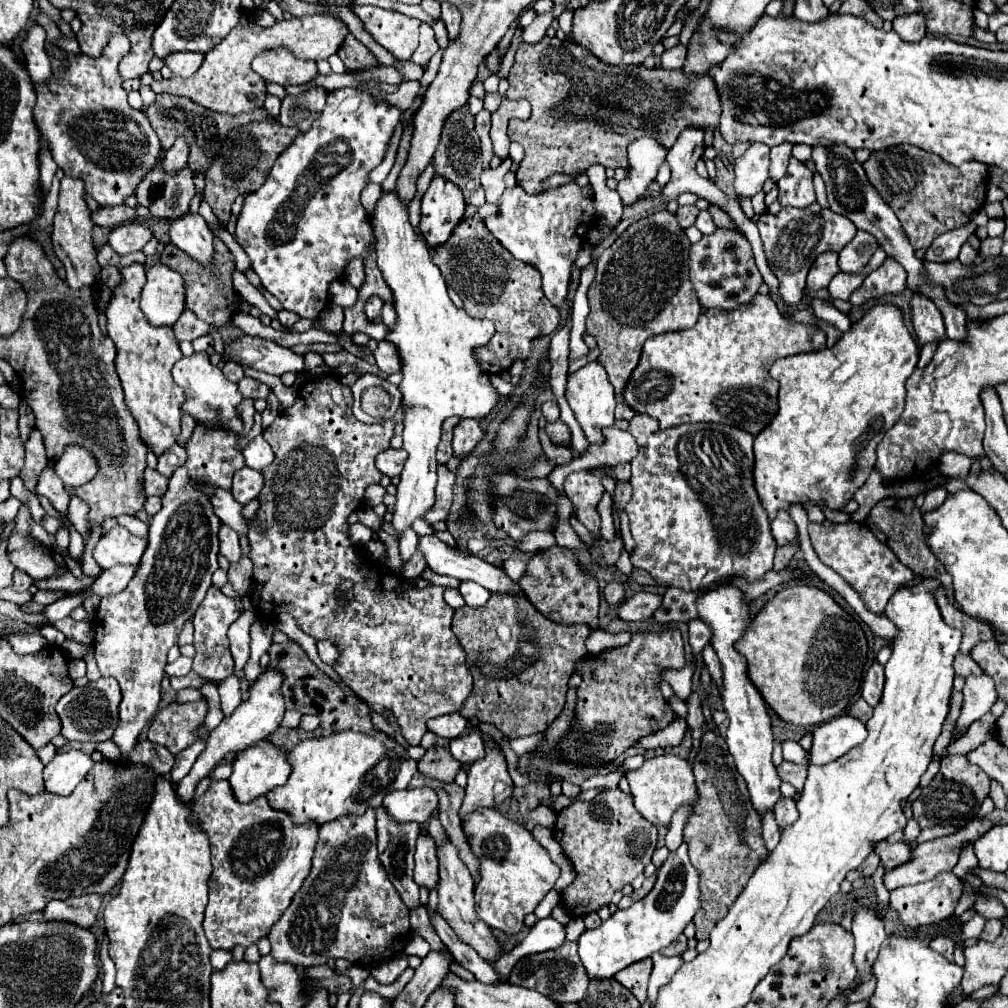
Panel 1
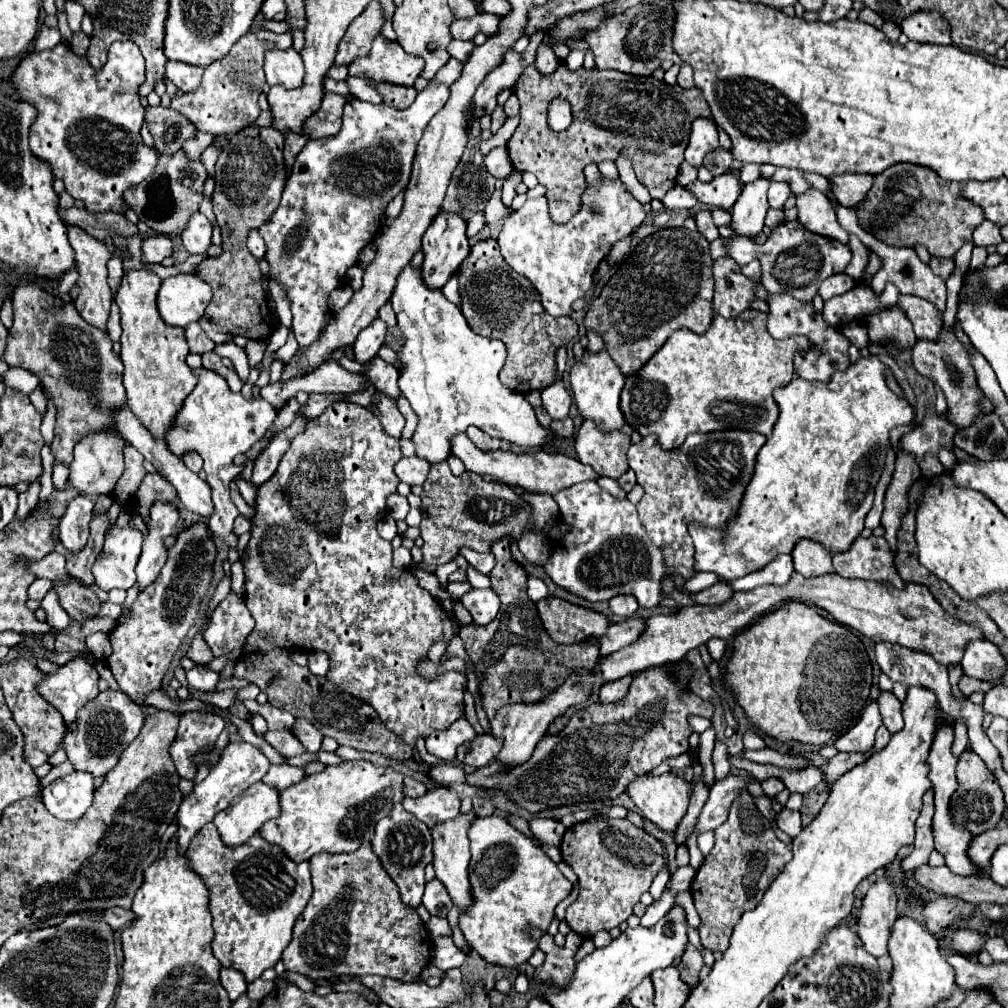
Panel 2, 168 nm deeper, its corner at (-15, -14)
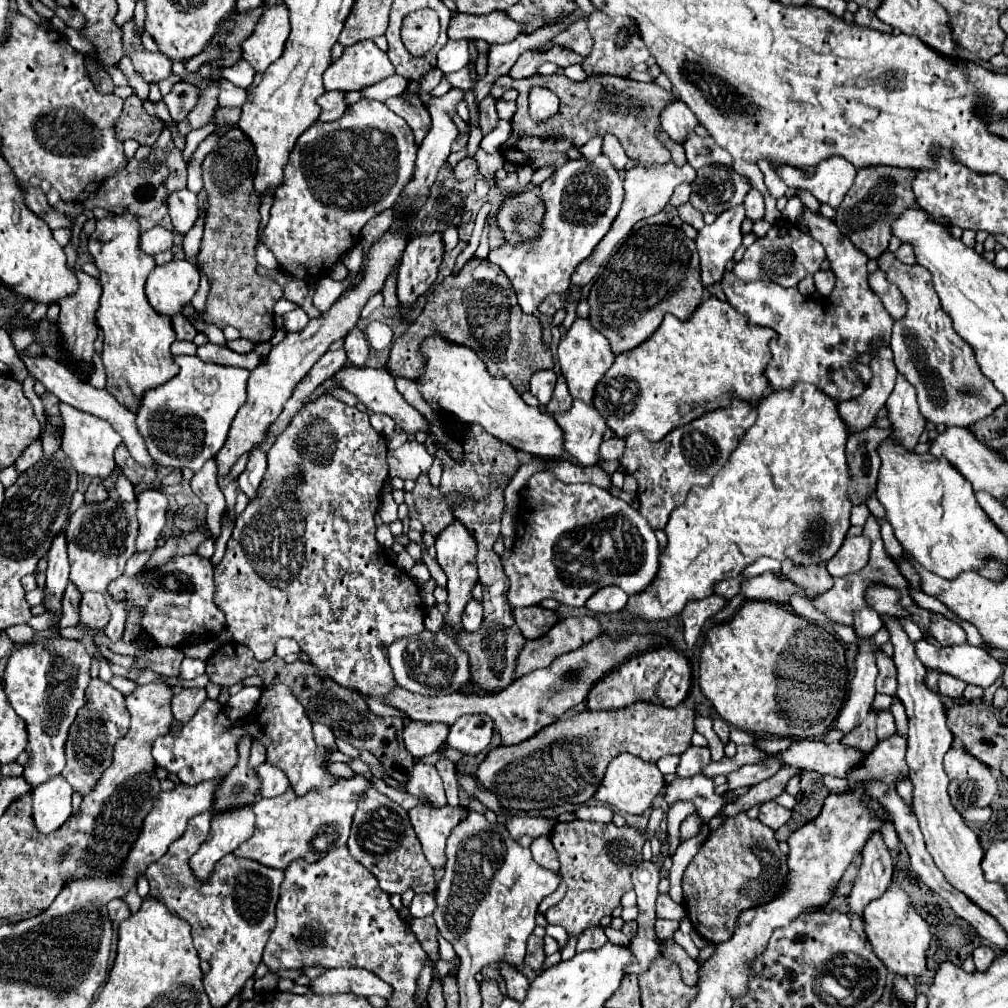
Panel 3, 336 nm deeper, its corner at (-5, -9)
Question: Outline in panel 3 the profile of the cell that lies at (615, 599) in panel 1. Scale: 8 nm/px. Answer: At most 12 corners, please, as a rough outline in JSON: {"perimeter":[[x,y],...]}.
{"perimeter":[[609,585],[589,597],[585,607],[595,613],[615,613],[629,595]]}

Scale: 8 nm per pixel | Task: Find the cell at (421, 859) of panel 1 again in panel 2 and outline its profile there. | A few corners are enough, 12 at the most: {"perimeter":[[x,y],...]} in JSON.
{"perimeter":[[433,878],[423,894],[423,906],[433,916],[453,908],[445,884]]}

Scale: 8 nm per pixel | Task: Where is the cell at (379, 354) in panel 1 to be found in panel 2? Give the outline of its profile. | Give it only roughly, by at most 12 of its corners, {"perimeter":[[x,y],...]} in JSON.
{"perimeter":[[373,358],[367,378],[381,392],[397,398],[399,370]]}

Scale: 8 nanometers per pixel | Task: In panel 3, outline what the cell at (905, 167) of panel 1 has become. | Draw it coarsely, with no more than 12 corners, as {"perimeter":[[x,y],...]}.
{"perimeter":[[865,167],[835,225],[869,259],[889,225],[917,205],[913,171]]}

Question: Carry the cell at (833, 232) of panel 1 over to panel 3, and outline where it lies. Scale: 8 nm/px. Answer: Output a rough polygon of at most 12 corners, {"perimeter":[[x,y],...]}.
{"perimeter":[[777,221],[747,247],[733,273],[795,287],[819,271],[825,251]]}

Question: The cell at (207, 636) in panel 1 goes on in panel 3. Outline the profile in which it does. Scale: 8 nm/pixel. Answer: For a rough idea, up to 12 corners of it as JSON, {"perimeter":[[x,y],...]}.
{"perimeter":[[197,553],[109,585],[165,647],[225,629]]}

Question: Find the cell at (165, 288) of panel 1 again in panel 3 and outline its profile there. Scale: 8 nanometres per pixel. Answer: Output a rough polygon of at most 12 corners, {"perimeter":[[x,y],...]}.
{"perimeter":[[189,261],[157,265],[145,285],[155,311],[181,313],[199,289]]}

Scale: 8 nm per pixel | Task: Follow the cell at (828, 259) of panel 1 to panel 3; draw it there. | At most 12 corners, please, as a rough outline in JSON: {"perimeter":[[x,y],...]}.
{"perimeter":[[817,271],[817,293],[827,297],[835,287],[833,271]]}

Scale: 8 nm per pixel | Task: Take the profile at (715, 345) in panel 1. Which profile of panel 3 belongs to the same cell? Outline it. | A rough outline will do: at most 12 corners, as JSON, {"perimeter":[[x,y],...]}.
{"perimeter":[[707,297],[615,363],[593,407],[661,441],[769,391],[773,329]]}

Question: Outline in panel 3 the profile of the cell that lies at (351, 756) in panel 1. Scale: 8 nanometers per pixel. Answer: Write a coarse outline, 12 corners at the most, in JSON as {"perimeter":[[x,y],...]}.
{"perimeter":[[371,783],[253,805],[255,831],[233,855],[273,869],[347,843]]}

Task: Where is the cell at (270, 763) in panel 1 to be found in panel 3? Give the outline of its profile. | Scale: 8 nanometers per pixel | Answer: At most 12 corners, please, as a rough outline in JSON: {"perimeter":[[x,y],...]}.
{"perimeter":[[253,807],[213,813],[211,831],[189,859],[197,881],[253,835]]}

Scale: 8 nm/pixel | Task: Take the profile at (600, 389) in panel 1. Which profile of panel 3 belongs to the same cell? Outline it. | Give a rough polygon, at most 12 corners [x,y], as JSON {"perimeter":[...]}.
{"perimeter":[[577,317],[559,343],[561,373],[575,399],[593,403],[611,347]]}

